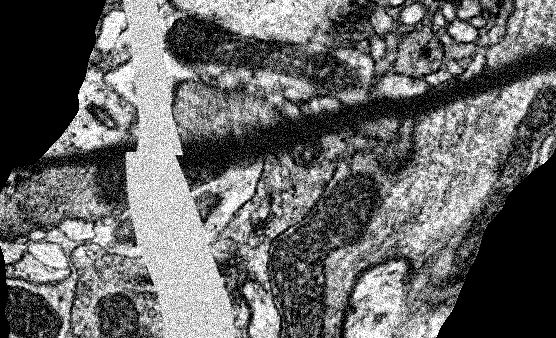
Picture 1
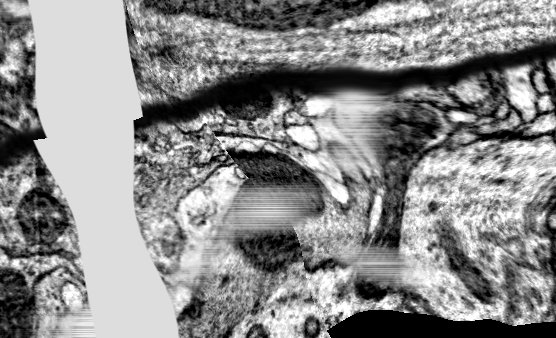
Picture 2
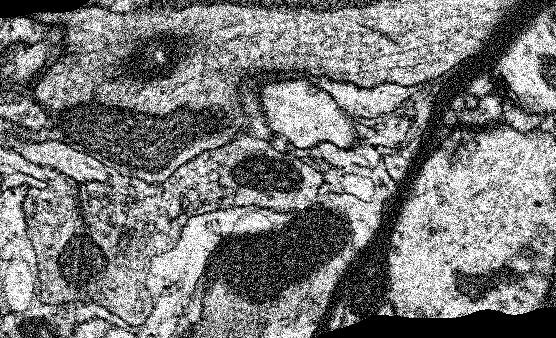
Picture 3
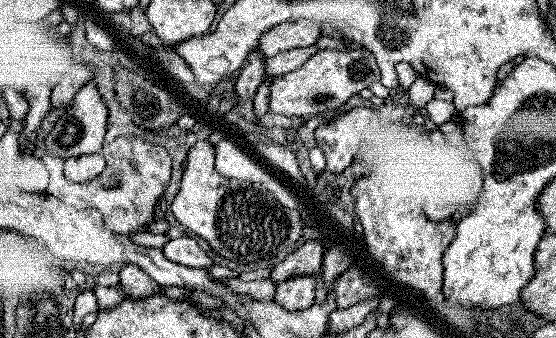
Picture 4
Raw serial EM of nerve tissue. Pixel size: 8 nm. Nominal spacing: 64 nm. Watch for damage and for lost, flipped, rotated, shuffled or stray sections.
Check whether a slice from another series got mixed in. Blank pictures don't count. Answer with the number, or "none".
4

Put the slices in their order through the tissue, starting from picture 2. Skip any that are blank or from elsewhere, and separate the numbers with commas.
2, 3, 1

